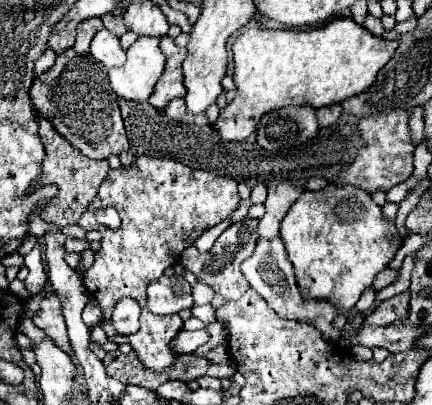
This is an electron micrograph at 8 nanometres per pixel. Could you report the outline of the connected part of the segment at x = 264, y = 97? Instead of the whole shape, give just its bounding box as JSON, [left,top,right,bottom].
[214,18,398,142]

